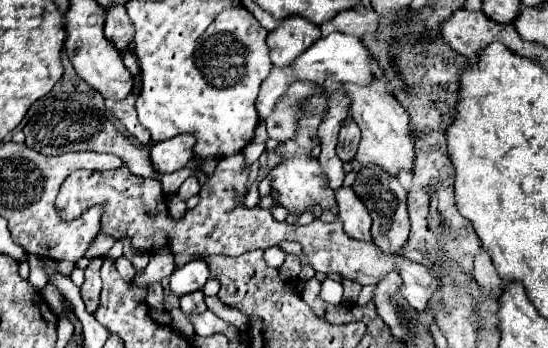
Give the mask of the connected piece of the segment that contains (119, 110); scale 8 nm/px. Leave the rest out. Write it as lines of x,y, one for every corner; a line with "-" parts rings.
132,92
125,100
119,102
106,99
105,106
107,106
109,112
115,114
115,118
127,128
127,132
133,138
137,138
141,144
147,144
151,140
151,136
149,136
147,128
143,128
138,120
137,112
135,112
136,99
137,95

